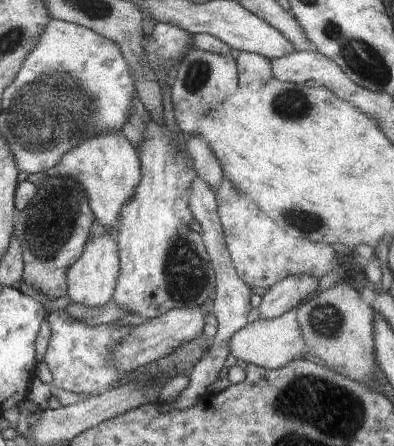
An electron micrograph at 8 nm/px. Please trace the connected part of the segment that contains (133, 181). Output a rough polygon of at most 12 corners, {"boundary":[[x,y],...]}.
{"boundary":[[122,132],[90,136],[50,173],[87,192],[97,225],[118,227],[143,176]]}

